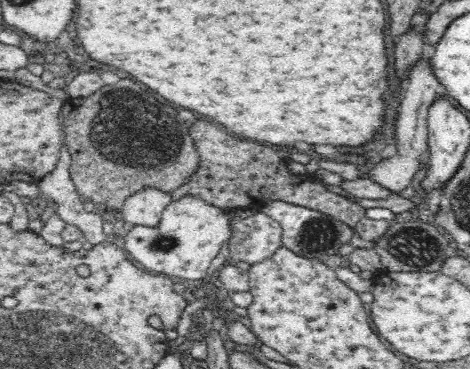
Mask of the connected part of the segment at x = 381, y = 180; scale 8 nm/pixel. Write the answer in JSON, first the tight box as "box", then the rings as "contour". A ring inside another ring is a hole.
{"box":[369,46,441,192],"contour":[[[429,46],[428,51],[423,57],[417,59],[411,65],[409,71],[407,71],[406,79],[410,85],[405,89],[405,93],[403,93],[401,109],[399,109],[399,115],[397,115],[397,125],[395,125],[396,151],[389,158],[385,158],[378,163],[369,173],[369,177],[373,181],[393,192],[405,189],[405,187],[411,185],[413,175],[420,169],[419,155],[423,151],[427,151],[427,115],[429,113],[429,105],[433,103],[433,99],[437,97],[437,91],[441,89],[437,76],[435,76],[435,72],[432,70],[432,63],[430,62],[431,52],[432,47]]]}

